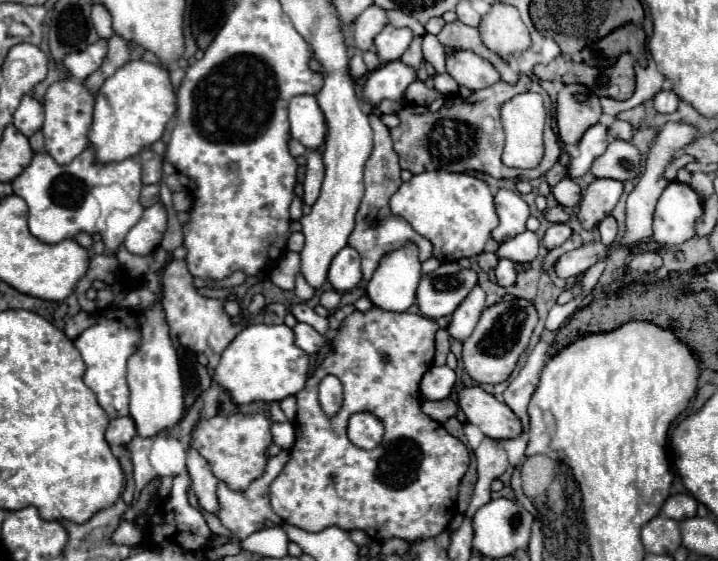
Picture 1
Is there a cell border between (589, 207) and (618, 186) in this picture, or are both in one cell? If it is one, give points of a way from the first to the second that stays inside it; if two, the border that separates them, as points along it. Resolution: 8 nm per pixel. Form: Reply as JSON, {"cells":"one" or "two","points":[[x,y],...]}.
{"cells":"one","points":[[604,194]]}

